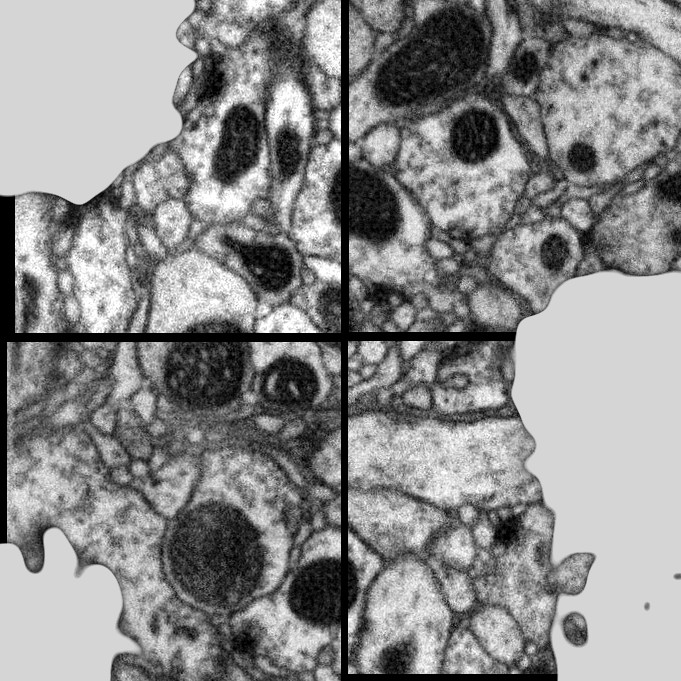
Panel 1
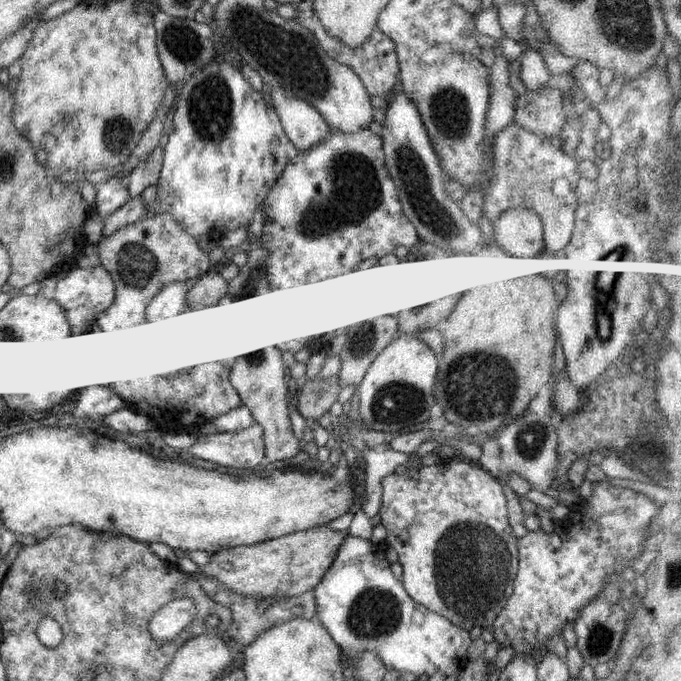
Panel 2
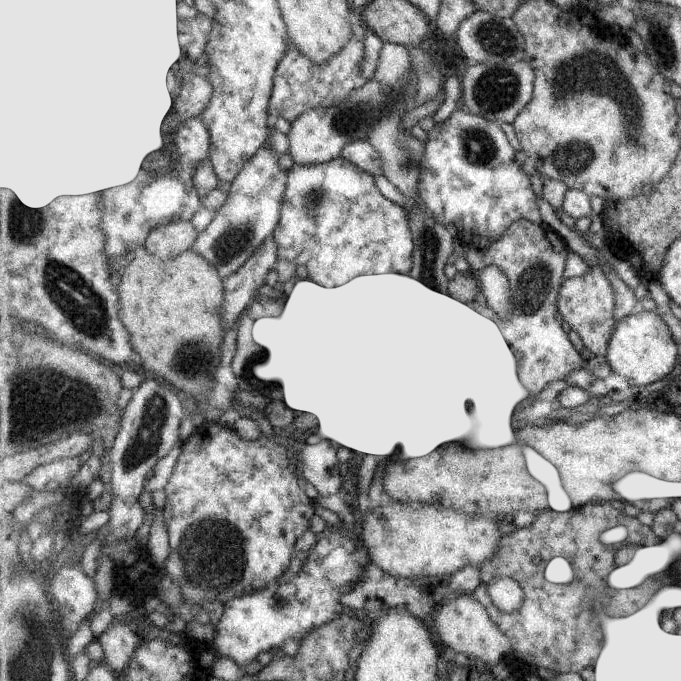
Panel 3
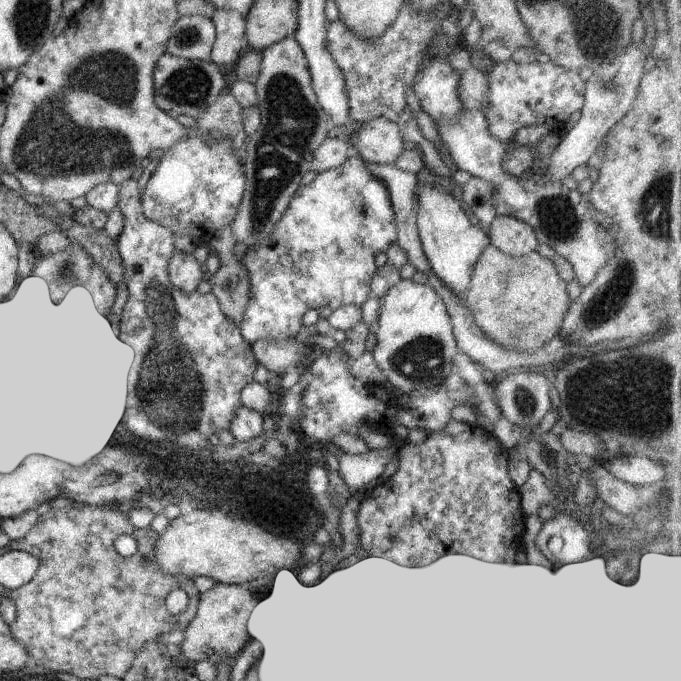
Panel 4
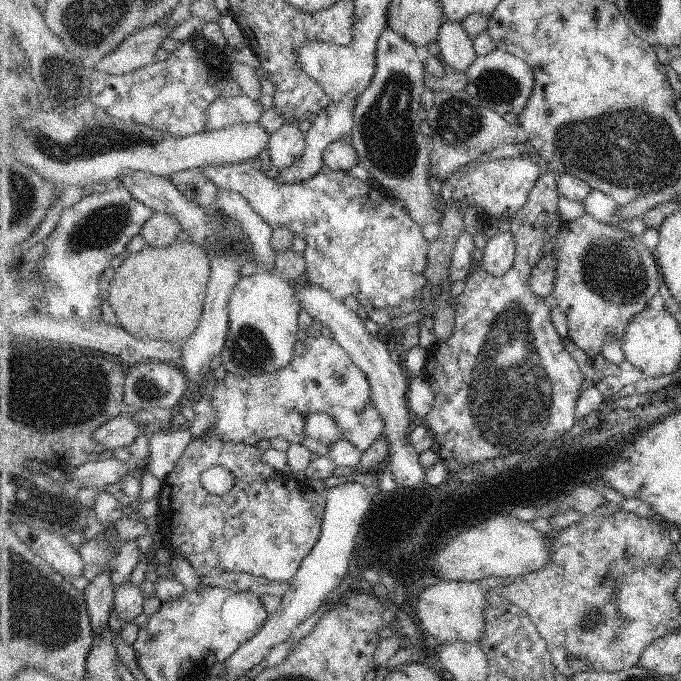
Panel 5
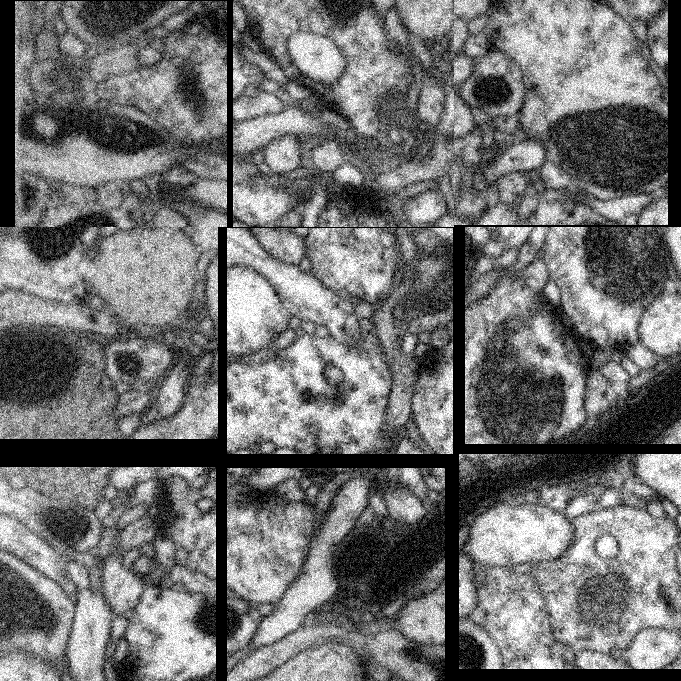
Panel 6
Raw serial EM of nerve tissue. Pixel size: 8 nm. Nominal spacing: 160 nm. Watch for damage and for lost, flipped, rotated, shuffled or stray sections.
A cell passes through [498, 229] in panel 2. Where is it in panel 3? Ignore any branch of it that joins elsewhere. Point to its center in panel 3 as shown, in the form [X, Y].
[175, 238]

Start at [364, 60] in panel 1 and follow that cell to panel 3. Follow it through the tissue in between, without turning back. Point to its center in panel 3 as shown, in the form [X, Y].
[316, 8]

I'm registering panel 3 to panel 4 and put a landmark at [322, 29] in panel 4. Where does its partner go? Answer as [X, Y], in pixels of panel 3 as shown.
[358, 29]

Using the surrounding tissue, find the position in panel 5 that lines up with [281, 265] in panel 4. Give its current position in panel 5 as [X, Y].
[399, 265]

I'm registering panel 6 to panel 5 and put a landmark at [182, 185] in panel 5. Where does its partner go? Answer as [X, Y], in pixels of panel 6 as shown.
[197, 185]

